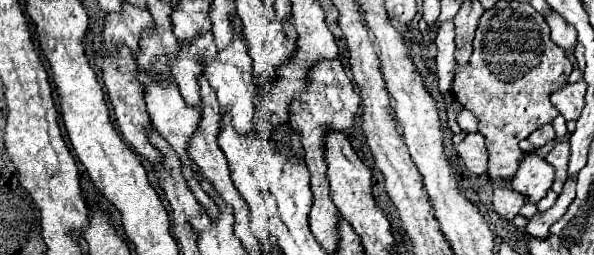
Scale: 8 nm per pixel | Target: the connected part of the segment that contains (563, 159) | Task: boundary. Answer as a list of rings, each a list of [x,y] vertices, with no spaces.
[[[560,140],[554,150],[546,156],[546,160],[556,168],[556,178],[554,178],[554,184],[552,184],[552,190],[556,194],[562,192],[562,186],[568,178],[568,140]]]

